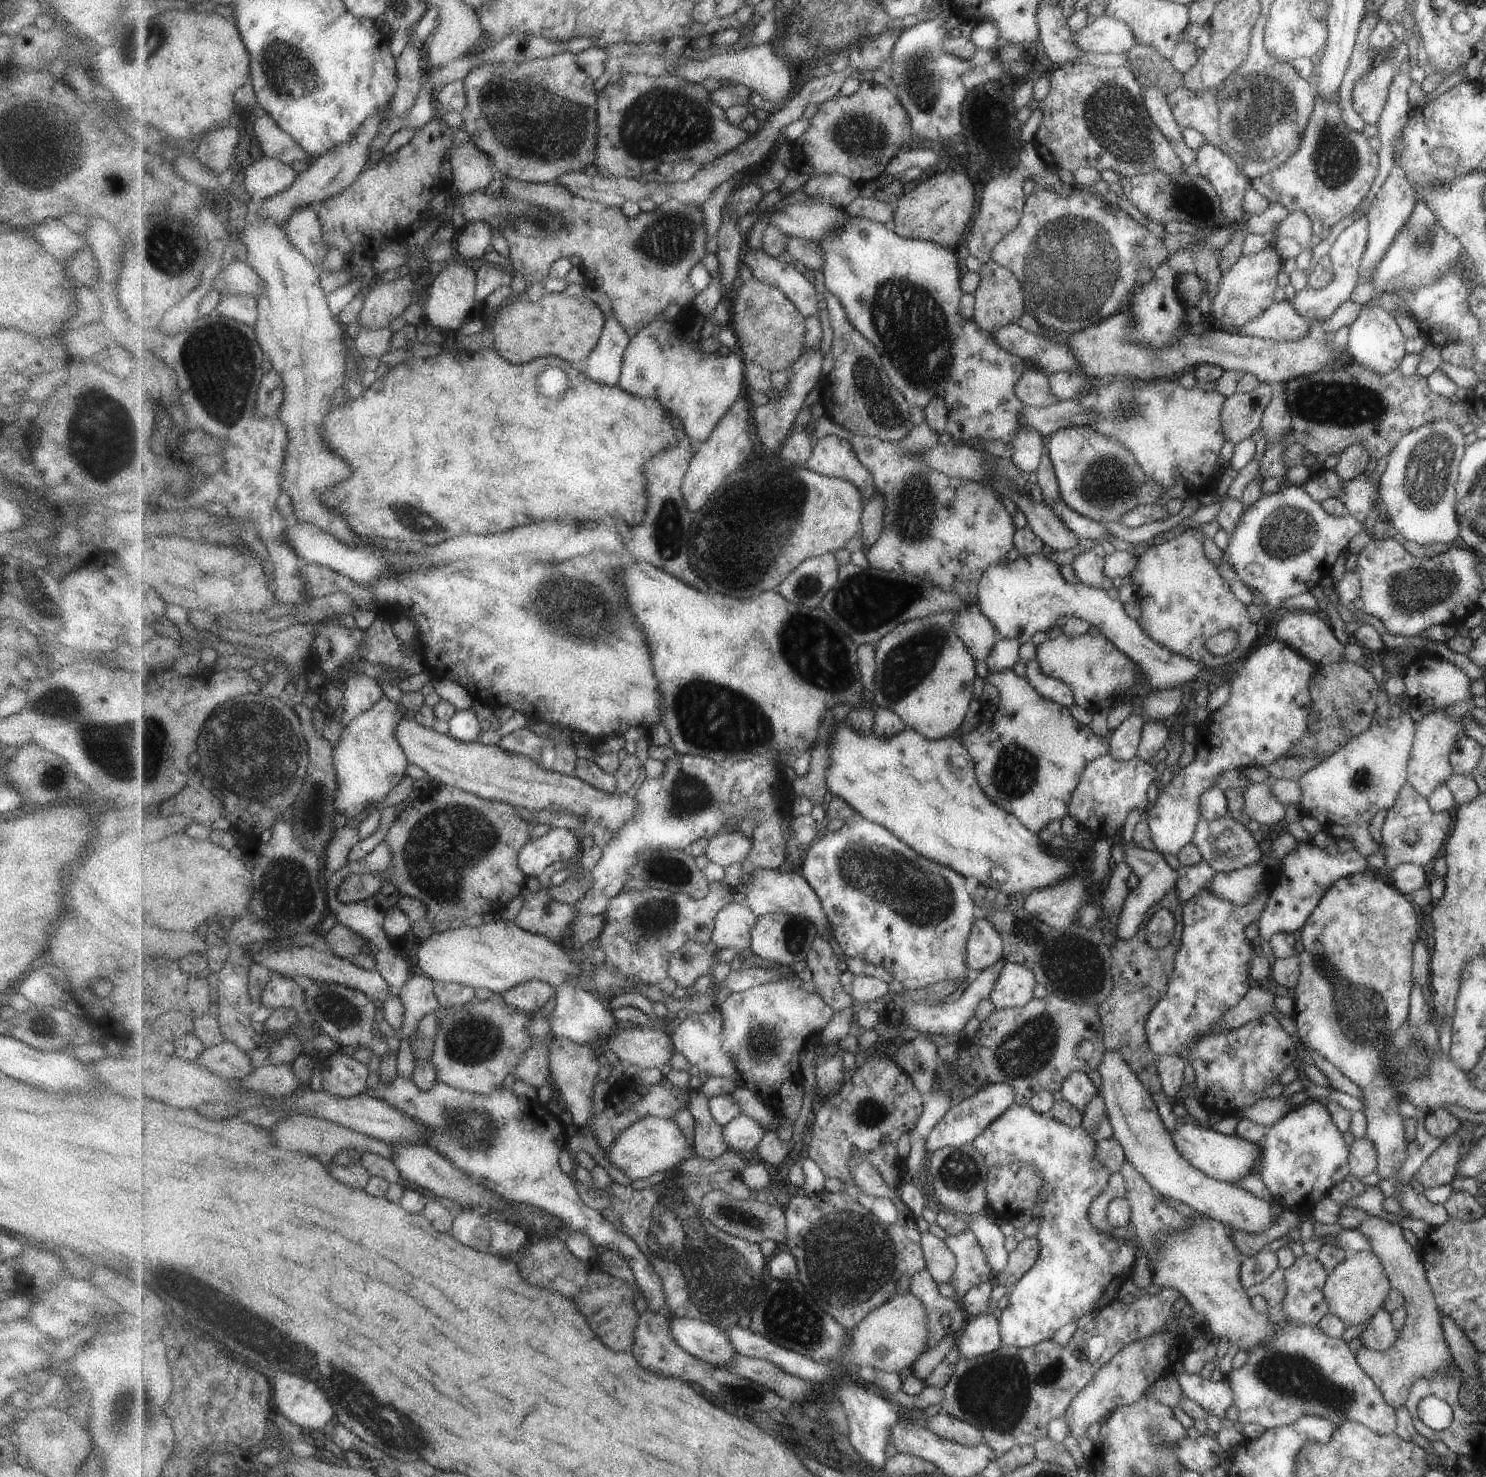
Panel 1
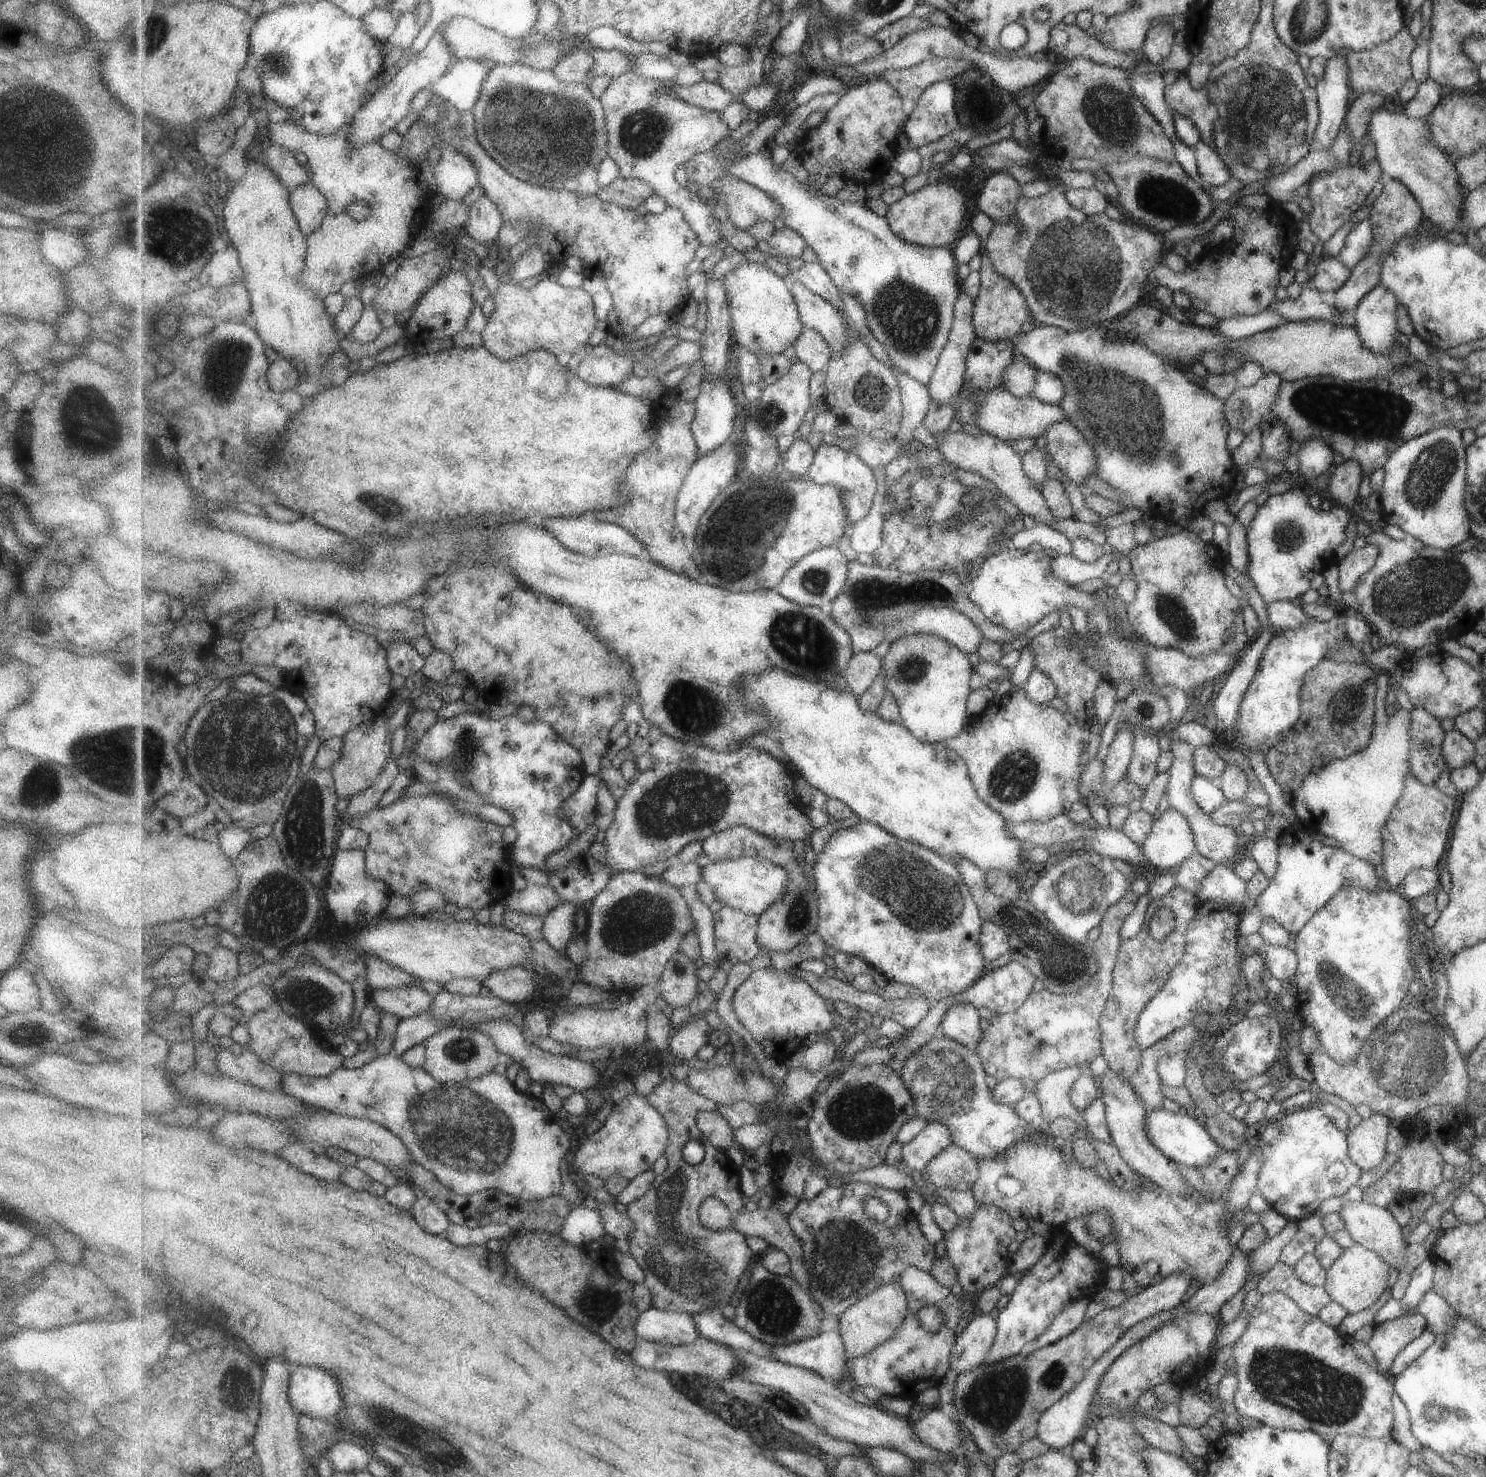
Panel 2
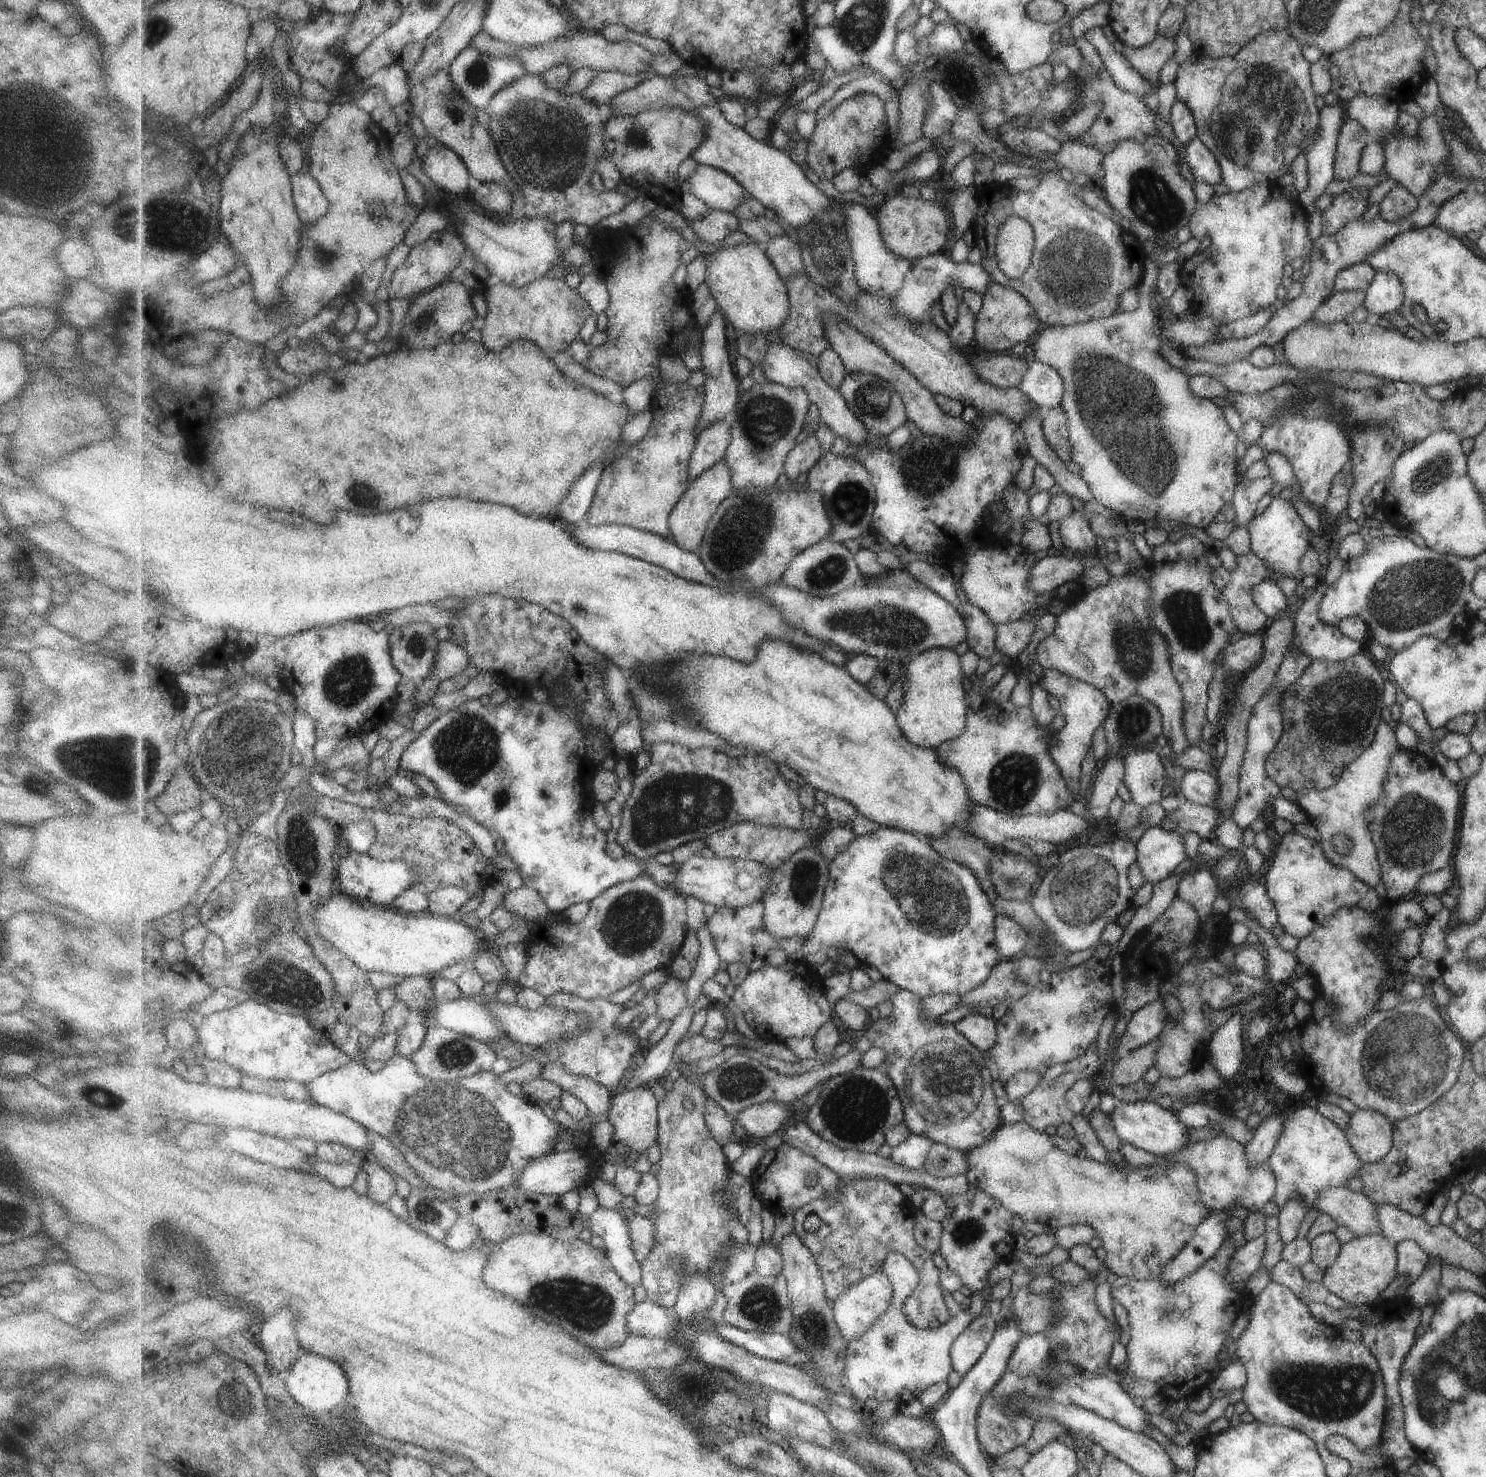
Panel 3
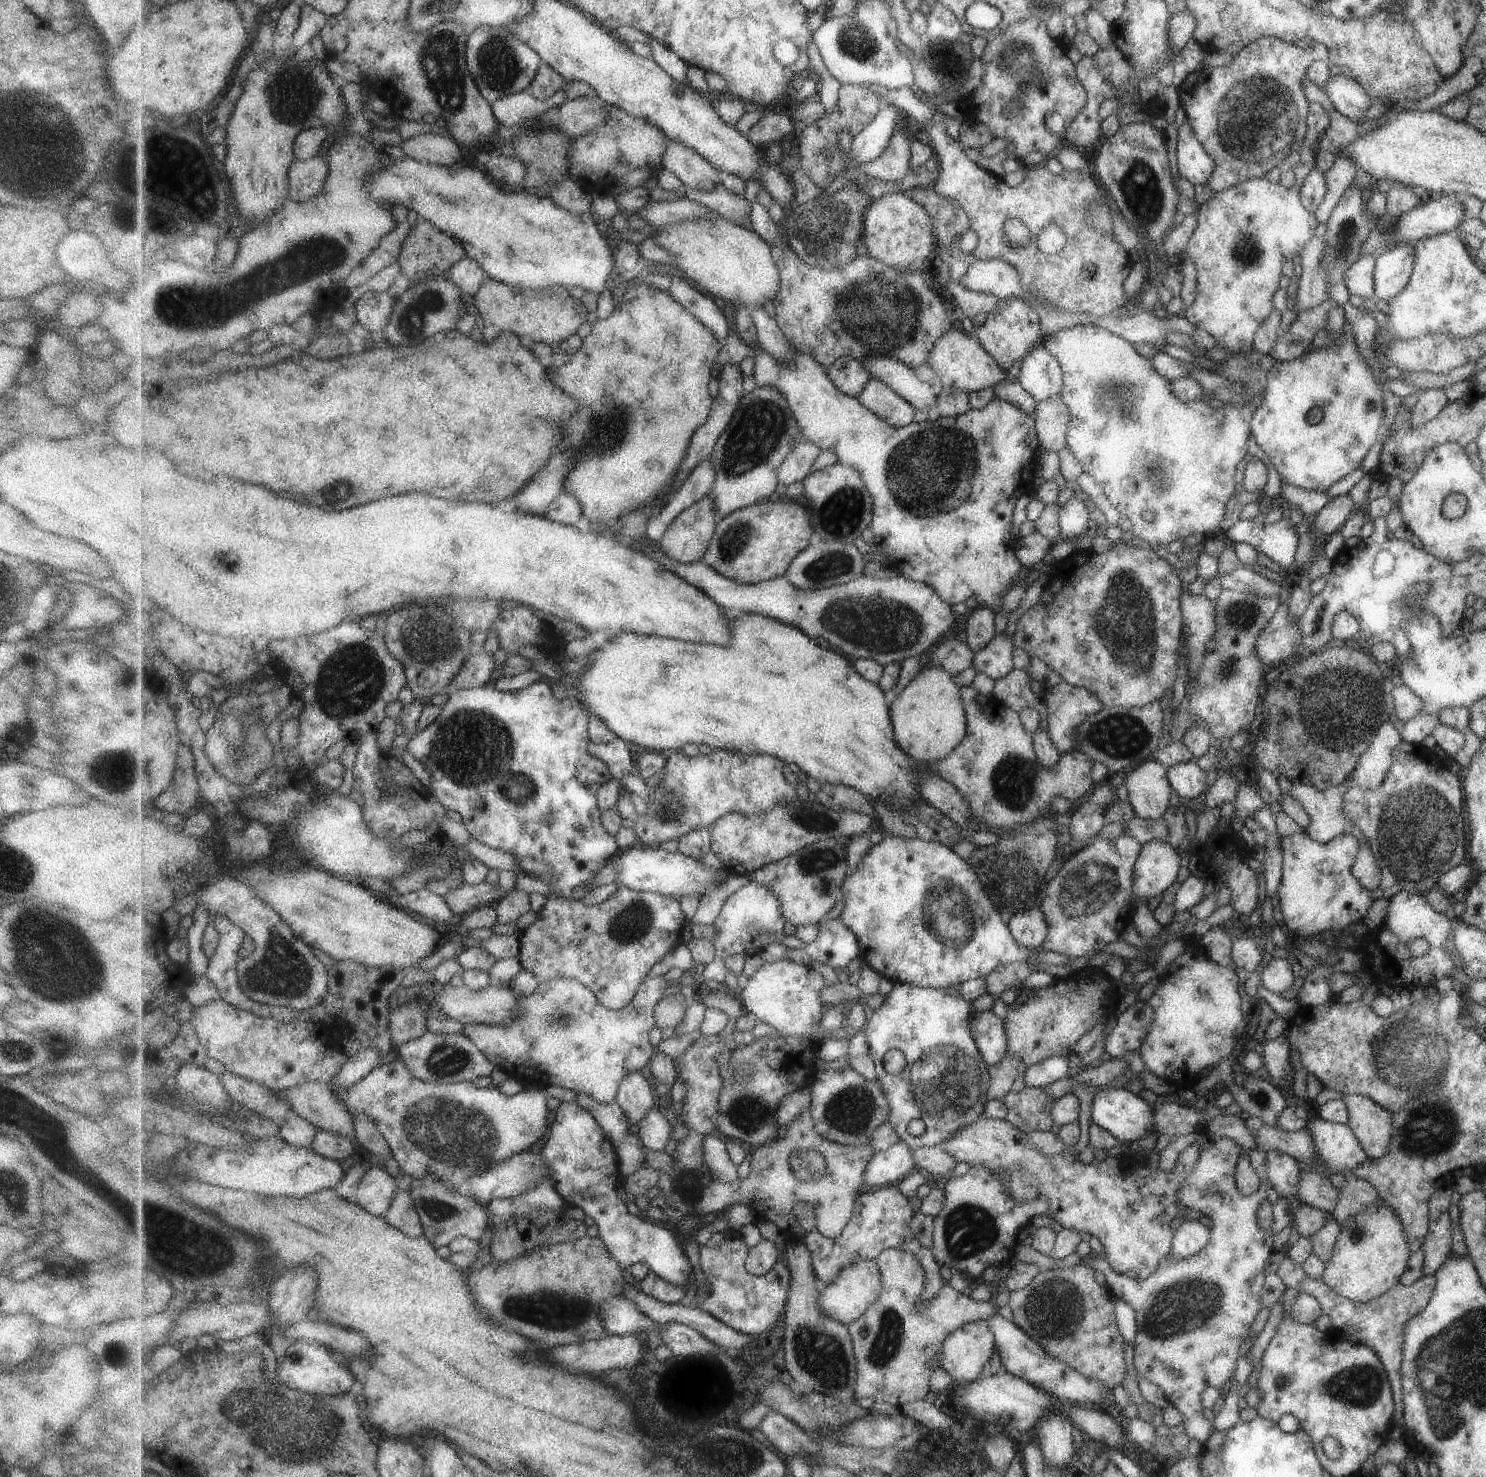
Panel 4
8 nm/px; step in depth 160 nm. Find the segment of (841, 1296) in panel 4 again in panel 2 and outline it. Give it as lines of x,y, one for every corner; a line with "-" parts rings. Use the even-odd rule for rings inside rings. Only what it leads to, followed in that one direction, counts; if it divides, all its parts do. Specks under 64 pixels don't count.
900,1282
881,1284
880,1288
873,1290
869,1296
857,1300
857,1304
853,1304
841,1314
838,1330
841,1332
841,1338
845,1344
845,1356
851,1359
855,1356
869,1354
873,1348
881,1346
889,1338
893,1338
893,1334
901,1328
901,1324
905,1323
908,1315
908,1296
900,1286

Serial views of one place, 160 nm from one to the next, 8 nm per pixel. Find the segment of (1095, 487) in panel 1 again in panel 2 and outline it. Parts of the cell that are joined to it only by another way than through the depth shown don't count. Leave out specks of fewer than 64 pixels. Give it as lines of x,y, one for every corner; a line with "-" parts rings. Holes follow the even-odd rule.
1064,419
1054,423
1040,440
1044,441
1041,450
1051,456
1063,478
1075,482
1085,495
1083,483
1096,472
1096,453
1080,430

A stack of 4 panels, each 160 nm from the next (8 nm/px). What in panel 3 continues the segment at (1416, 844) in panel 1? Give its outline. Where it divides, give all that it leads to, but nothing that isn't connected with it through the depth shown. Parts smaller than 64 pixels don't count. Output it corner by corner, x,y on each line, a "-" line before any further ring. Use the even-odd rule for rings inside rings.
1400,749
1389,758
1389,767
1385,783
1381,786
1381,795
1377,803
1371,804
1365,810
1367,824
1373,846
1375,846
1380,868
1380,881
1385,888
1386,901
1397,902
1403,896
1414,892
1417,882
1429,872
1447,867
1453,854
1455,841
1455,824
1457,824
1457,810
1459,810
1459,794
1451,780
1443,776
1443,772
1432,759
1419,752

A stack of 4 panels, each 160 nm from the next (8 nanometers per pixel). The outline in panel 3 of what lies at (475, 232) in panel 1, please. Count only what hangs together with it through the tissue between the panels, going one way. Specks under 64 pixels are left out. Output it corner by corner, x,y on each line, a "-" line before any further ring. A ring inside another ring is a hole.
483,182
472,193
473,200
481,204
487,212
503,216
512,212
514,193
509,184

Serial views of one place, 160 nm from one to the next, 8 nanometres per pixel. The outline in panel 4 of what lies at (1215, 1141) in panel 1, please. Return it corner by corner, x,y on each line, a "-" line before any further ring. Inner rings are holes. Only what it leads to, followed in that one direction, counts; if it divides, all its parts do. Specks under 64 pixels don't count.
1101,1088
1091,1104
1091,1122
1103,1127
1119,1144
1130,1144
1150,1134
1151,1106
1125,1088

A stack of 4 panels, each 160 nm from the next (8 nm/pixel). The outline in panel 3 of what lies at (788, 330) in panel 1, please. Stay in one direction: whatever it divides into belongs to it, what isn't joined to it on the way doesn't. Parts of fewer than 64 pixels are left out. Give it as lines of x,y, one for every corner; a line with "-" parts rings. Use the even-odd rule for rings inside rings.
757,241
739,243
705,254
705,278
718,308
738,333
779,332
789,319
788,284
781,278
765,248

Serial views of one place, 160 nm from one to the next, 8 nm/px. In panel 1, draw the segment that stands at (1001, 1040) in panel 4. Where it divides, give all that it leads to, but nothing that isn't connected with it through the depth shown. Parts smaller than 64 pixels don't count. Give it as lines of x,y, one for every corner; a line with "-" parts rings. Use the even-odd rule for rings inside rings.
1002,959
999,960
993,967
987,968
980,972
980,976
972,981
967,988
963,991
961,996
953,1002
941,1002
937,1005
927,1005
927,1004
917,1004
917,1002
911,1002
911,1000
904,1000
901,1002
903,1006
903,1020
902,1025
904,1028
911,1026
915,1028
919,1033
926,1033
931,1035
942,1035
942,1036
952,1036
958,1042
961,1042
959,1034
963,1030
965,1024
971,1020
971,1018
976,1018
977,1008
983,1000
990,998
1003,968
1005,968
1006,962

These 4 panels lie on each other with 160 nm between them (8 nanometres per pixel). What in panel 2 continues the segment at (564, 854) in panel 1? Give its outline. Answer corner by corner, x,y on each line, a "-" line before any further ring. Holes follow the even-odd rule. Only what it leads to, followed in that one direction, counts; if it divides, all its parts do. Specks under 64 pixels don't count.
463,712
447,720
439,720
418,739
417,745
411,752
412,757
408,759
409,768
401,770
401,776
403,778
406,776
408,780
409,776
413,777
413,768
418,762
424,761
435,767
453,762
453,768
455,768
453,780
477,794
483,803
497,806
515,818
512,826
517,831
517,838
511,849
511,858
514,862
531,871
544,872
547,856
563,850
571,840
581,834
561,812
565,812
565,804
569,804
569,800
580,791
588,775
580,750
573,744
569,744
552,723
533,720
533,718
525,721
523,716
521,719
521,716
519,718
516,715
491,720
475,712

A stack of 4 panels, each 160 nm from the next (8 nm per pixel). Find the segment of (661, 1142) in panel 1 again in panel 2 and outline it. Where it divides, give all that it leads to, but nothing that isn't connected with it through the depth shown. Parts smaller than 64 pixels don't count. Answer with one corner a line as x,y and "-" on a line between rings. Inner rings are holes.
634,1093
623,1101
616,1102
603,1126
577,1147
572,1161
572,1166
576,1169
572,1173
578,1181
585,1181
585,1174
603,1179
623,1176
633,1180
635,1176
652,1170
657,1160
664,1158
668,1147
668,1122
653,1104
649,1104
647,1095

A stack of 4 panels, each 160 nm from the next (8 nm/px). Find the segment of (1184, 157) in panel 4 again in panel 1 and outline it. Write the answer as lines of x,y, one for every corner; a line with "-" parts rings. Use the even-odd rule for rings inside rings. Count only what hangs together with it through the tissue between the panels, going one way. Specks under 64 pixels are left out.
1206,141
1195,150
1194,162
1186,174
1201,176
1211,184
1220,198
1220,225
1236,226
1243,222
1246,215
1241,209
1241,202
1249,188
1249,181
1239,172
1226,151

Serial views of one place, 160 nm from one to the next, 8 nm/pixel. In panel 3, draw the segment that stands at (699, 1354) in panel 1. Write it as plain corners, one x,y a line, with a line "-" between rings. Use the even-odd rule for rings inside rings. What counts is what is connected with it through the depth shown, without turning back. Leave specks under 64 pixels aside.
651,1300
638,1303
628,1315
630,1335
672,1339
679,1330
679,1324
682,1324
680,1318
672,1310

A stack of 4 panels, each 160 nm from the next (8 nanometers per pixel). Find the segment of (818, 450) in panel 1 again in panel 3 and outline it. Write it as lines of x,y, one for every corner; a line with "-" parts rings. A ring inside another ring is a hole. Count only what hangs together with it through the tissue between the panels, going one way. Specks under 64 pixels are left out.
849,448
843,456
826,452
820,463
808,474
807,488
824,497
825,508
832,518
833,533
829,539
837,543
859,541
859,538
872,528
876,511
876,489
872,484
872,474
857,458
853,458
853,448

